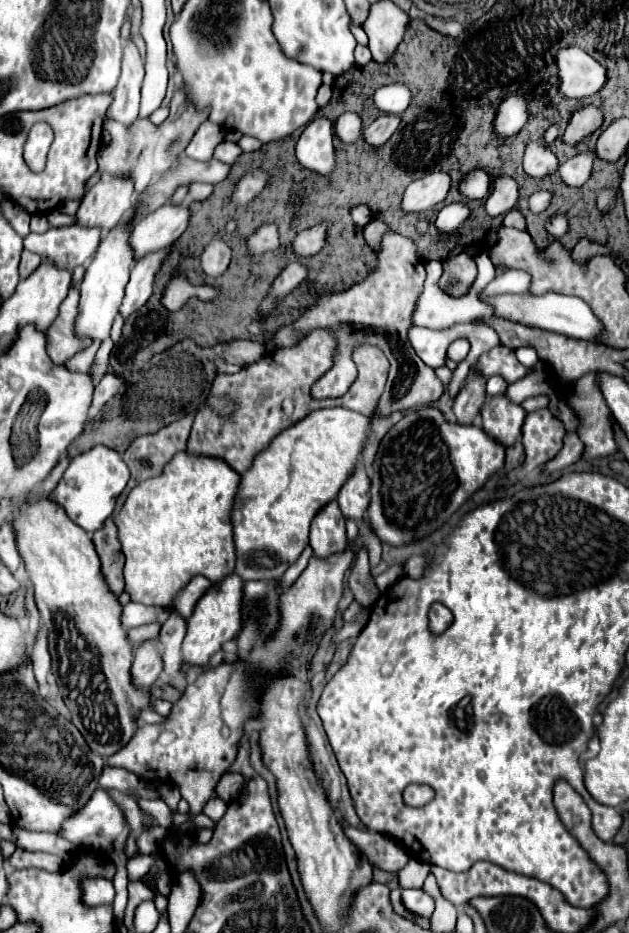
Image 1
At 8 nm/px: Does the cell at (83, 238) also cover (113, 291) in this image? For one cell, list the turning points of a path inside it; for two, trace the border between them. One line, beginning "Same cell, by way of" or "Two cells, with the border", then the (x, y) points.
Two cells, with the border (86, 266), (88, 266), (90, 260), (95, 256), (95, 253), (99, 248), (99, 243), (102, 241), (103, 235)

